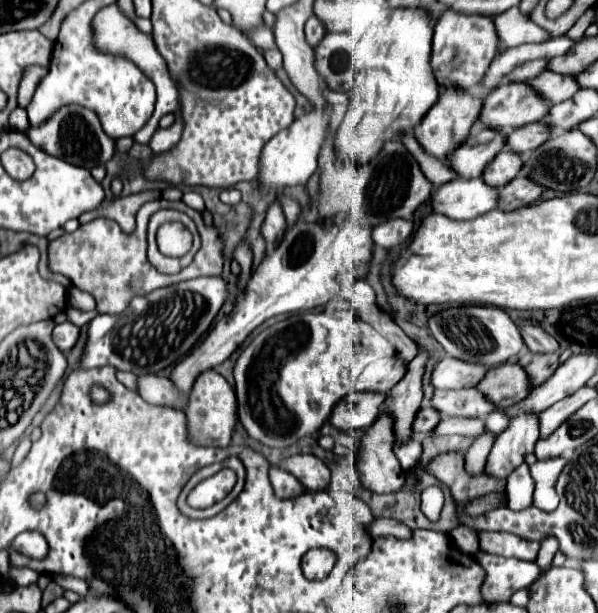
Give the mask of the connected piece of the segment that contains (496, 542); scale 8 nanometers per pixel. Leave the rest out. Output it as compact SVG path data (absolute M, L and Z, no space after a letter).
M480 531L478 541L482 551L502 557L516 557L522 561L534 561L540 549L540 541L528 541L508 531Z

